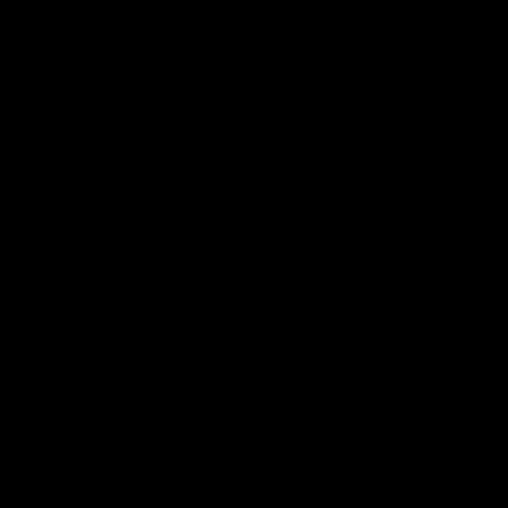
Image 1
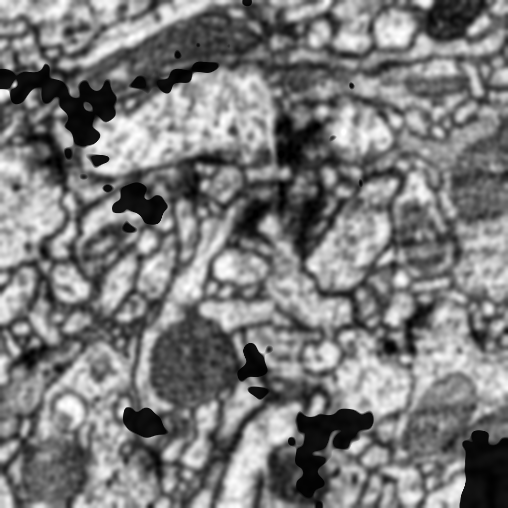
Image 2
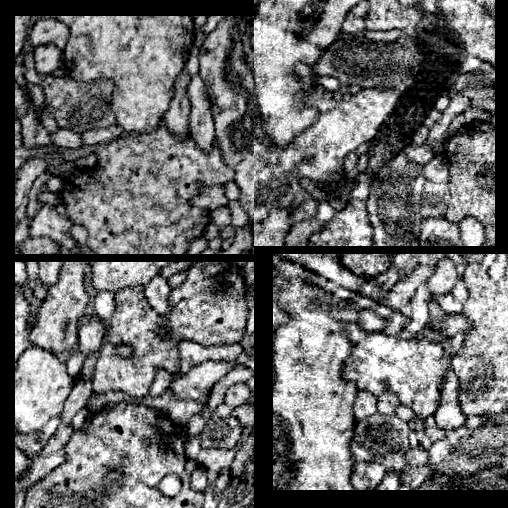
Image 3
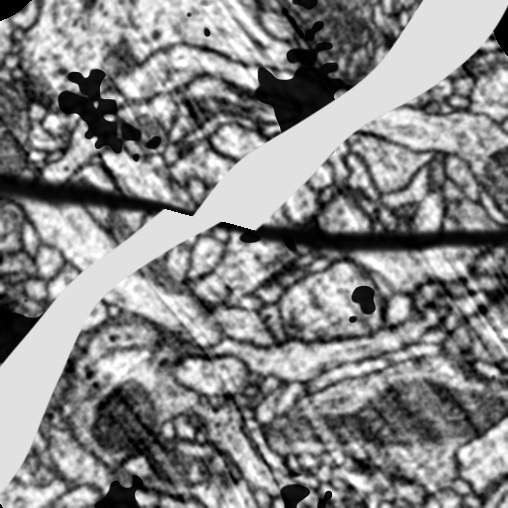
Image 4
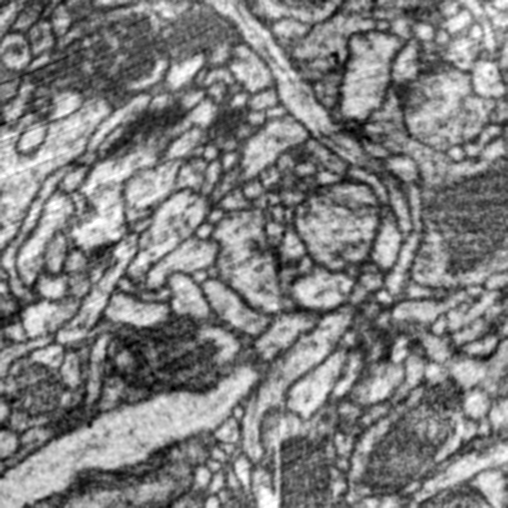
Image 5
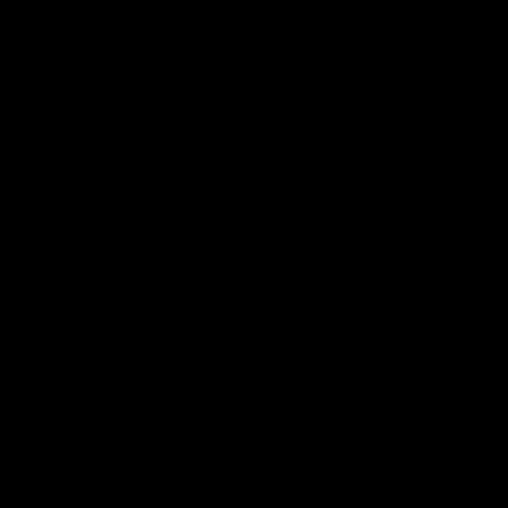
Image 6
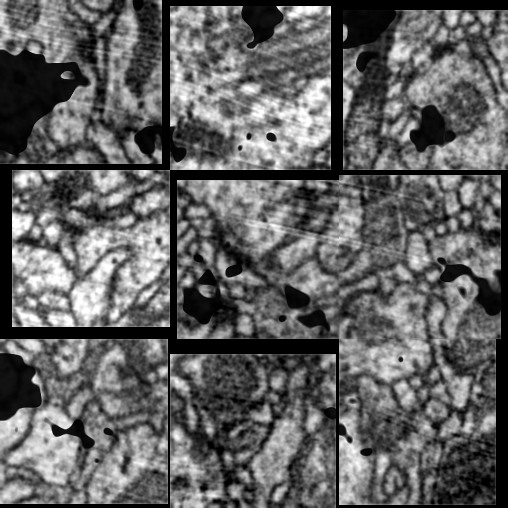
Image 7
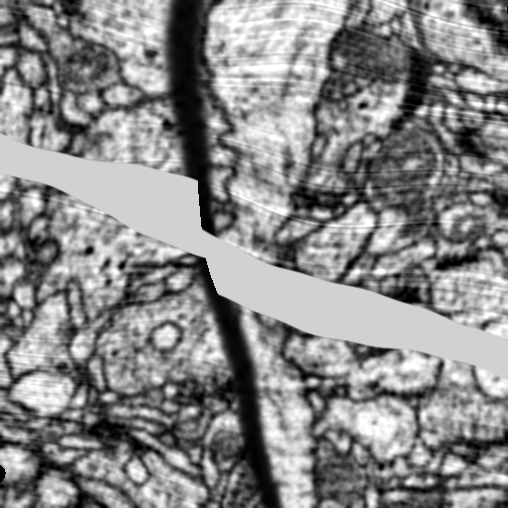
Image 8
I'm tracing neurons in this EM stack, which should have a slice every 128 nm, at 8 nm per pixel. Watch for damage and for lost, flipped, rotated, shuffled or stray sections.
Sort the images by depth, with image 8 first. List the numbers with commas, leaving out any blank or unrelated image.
8, 3, 7, 2, 5, 4

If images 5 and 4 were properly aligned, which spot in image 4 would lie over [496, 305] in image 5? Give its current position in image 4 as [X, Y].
[326, 484]

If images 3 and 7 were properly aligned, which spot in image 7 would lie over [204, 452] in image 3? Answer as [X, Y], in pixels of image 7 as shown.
[241, 465]

